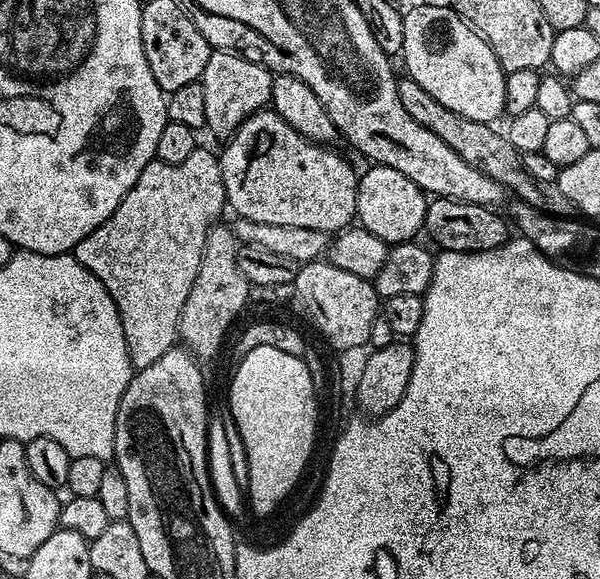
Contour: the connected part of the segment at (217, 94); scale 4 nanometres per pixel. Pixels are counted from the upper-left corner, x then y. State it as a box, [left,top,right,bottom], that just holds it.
[201,49,272,136]

